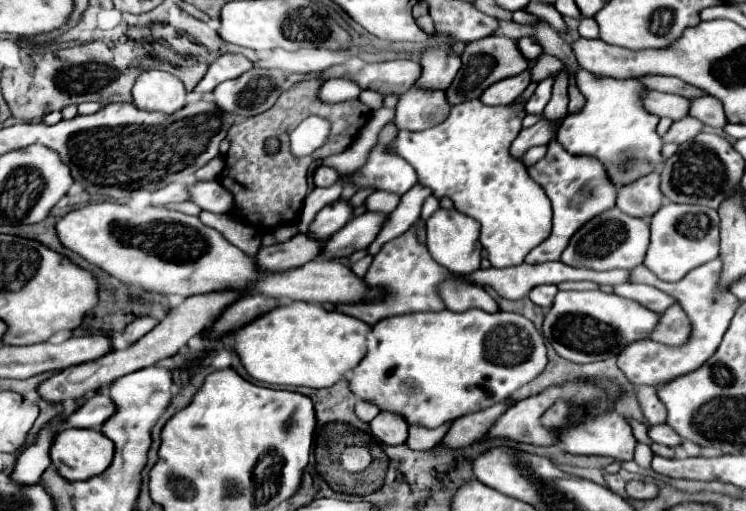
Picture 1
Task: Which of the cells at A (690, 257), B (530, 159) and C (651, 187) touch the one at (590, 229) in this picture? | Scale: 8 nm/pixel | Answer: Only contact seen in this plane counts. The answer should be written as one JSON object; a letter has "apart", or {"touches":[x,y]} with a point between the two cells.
{"A":{"touches":[649,241]},"B":"apart","C":{"touches":[630,215]}}

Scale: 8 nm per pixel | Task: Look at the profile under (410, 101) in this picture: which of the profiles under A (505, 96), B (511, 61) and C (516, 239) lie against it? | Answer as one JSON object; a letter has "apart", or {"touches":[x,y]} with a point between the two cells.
{"A":"apart","B":{"touches":[447,100]},"C":{"touches":[428,127]}}

